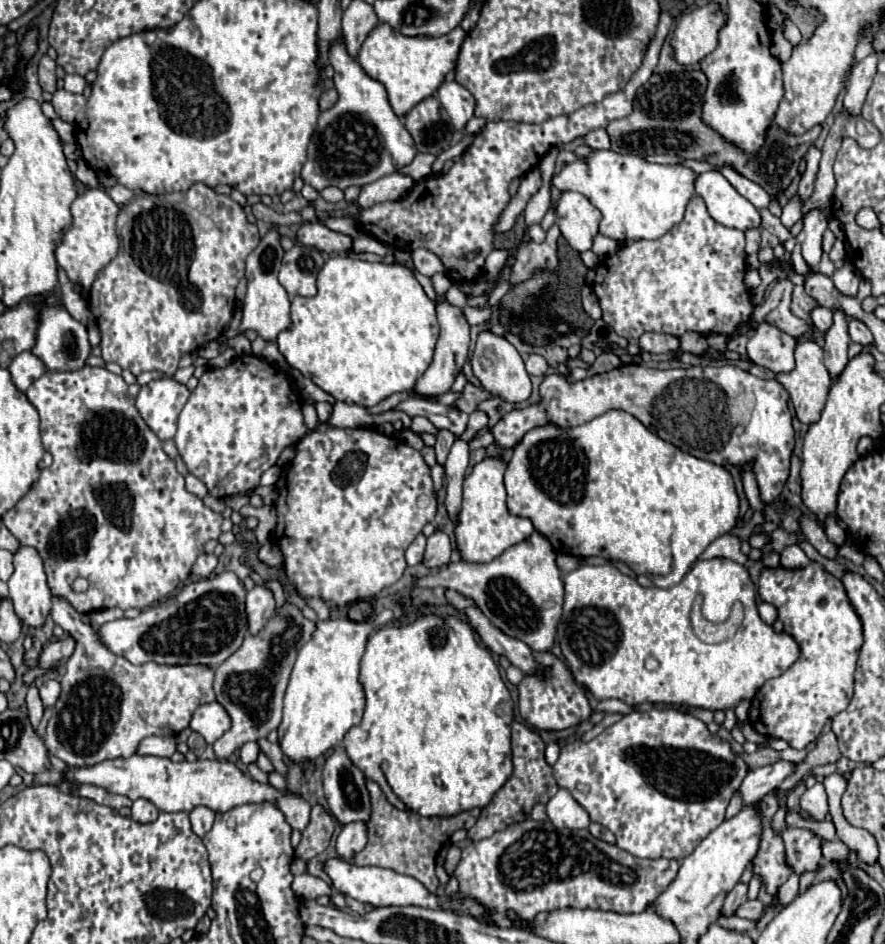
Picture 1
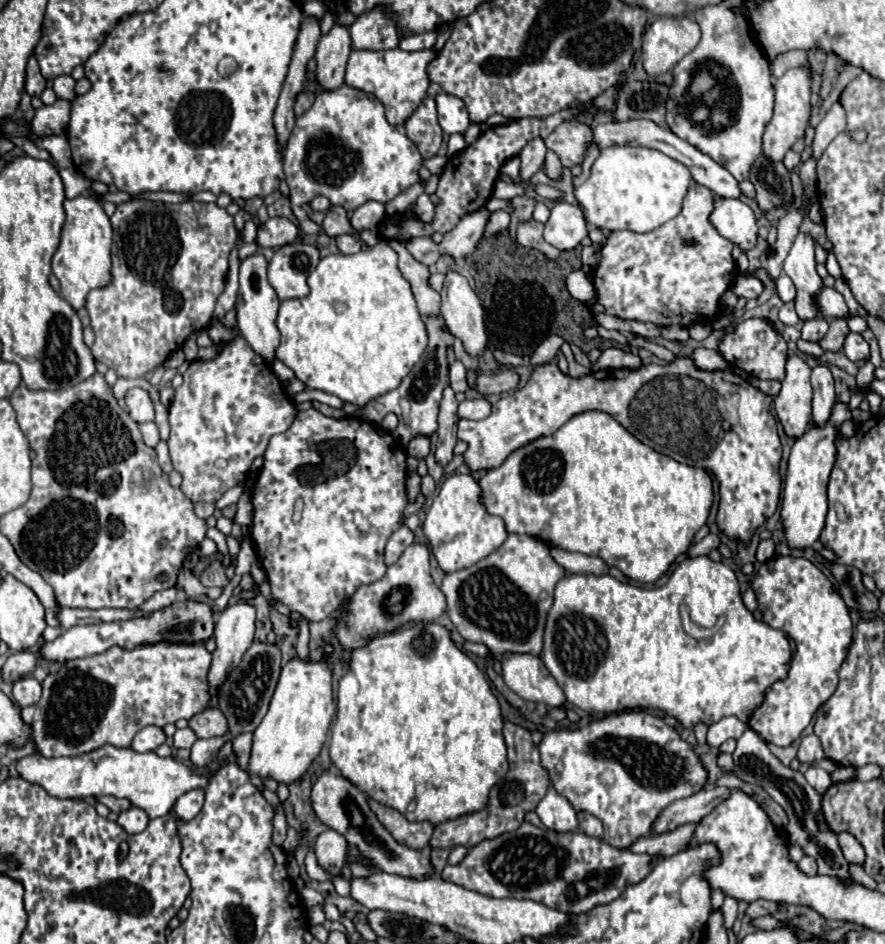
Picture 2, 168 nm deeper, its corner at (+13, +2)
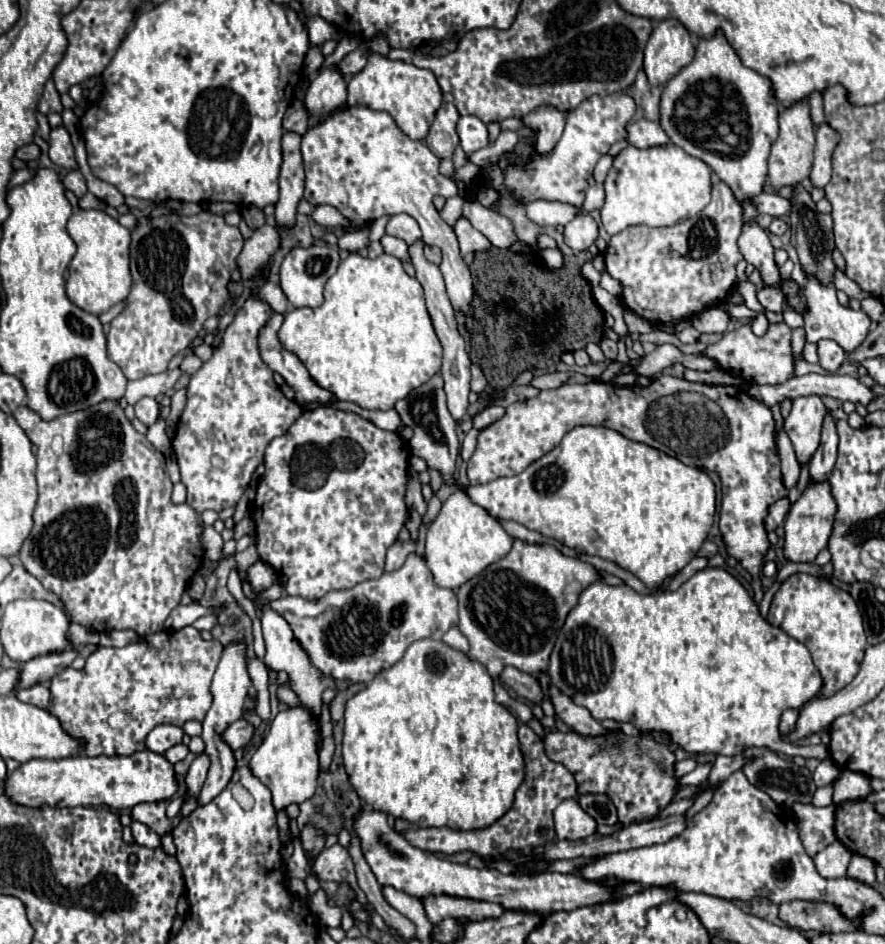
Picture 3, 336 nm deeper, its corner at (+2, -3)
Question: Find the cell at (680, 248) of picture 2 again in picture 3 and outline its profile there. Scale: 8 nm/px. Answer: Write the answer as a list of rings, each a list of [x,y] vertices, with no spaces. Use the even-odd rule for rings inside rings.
[[[713,176],[711,202],[697,216],[665,228],[629,226],[611,236],[605,268],[623,284],[625,306],[653,324],[669,324],[725,302],[737,280],[735,266],[743,258],[737,248],[741,216],[743,210],[729,186]]]

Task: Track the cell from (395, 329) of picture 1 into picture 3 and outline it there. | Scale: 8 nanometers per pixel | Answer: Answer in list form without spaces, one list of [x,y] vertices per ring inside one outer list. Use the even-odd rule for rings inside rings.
[[[351,252],[339,270],[325,284],[325,302],[317,308],[293,308],[285,314],[279,328],[279,340],[287,352],[299,356],[313,380],[333,392],[339,400],[355,402],[365,410],[391,410],[397,400],[407,398],[409,392],[423,386],[441,370],[441,342],[433,330],[427,314],[423,288],[405,274],[401,260],[381,254],[371,260]]]

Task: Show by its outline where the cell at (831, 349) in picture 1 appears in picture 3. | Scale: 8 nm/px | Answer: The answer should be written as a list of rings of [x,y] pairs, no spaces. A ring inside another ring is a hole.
[[[827,416],[825,424],[823,424],[821,446],[817,448],[815,456],[809,462],[809,480],[811,482],[825,482],[831,476],[831,470],[835,466],[835,458],[837,458],[837,432],[835,432],[833,418]]]

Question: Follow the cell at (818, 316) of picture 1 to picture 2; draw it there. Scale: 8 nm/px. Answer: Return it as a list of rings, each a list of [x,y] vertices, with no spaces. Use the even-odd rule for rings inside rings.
[[[814,317],[812,321],[804,321],[802,327],[802,339],[806,341],[818,341],[826,335],[828,331],[828,321],[824,317]]]

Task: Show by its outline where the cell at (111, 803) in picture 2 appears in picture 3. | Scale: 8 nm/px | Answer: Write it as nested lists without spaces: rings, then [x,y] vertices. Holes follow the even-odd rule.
[[[145,802],[145,804],[137,804],[133,808],[133,820],[139,820],[143,824],[147,824],[149,828],[153,828],[159,836],[165,836],[165,834],[171,834],[173,828],[179,824],[182,817],[179,814],[169,820],[165,816],[165,802]]]

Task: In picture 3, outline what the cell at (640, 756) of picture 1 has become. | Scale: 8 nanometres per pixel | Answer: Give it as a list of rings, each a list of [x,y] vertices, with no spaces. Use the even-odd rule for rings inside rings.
[[[549,732],[545,736],[545,752],[551,760],[563,764],[573,776],[579,786],[579,794],[607,794],[617,812],[619,812],[619,822],[621,824],[633,824],[633,822],[643,822],[651,820],[659,810],[663,810],[671,798],[675,796],[677,790],[677,778],[675,778],[675,756],[673,752],[665,746],[663,752],[647,752],[641,746],[641,736],[629,738],[627,734],[607,734],[607,736],[579,736],[575,732]]]

